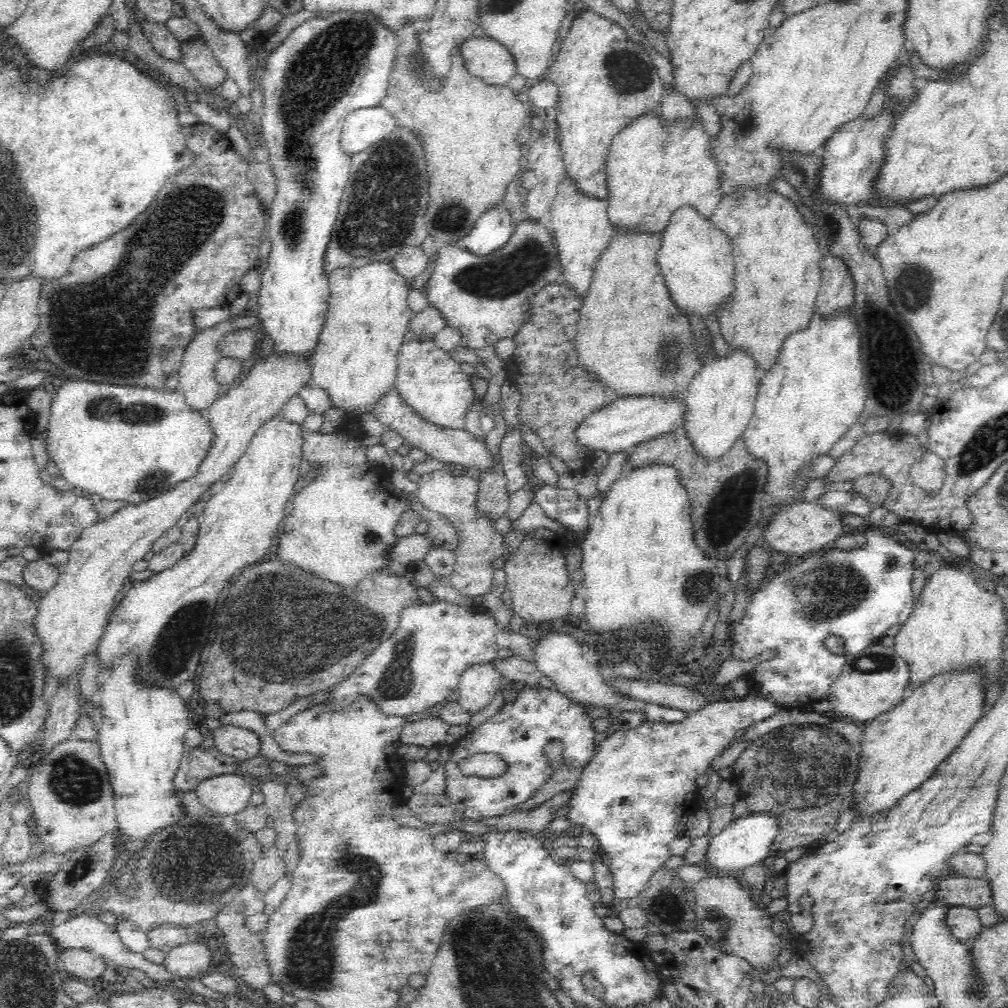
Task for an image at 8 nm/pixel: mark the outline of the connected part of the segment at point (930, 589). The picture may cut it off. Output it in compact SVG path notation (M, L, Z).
M951 565L941 566L930 574L925 580L924 586L913 598L913 609L902 624L902 628L894 639L894 650L907 663L910 670L909 691L926 682L928 678L938 674L944 674L948 670L956 670L956 667L969 667L978 665L984 667L987 672L987 688L1002 673L1002 638L1006 630L1006 618L1002 599L998 594L991 594L983 587L978 586L976 574L968 574L960 568Z

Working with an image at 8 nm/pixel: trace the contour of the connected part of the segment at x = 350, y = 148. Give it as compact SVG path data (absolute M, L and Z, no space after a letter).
M381 105L355 110L346 116L340 145L350 156L358 154L394 132L395 122L396 119Z

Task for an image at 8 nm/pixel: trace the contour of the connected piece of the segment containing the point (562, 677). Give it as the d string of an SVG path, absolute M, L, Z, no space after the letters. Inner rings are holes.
M549 632L540 636L536 640L534 648L534 663L537 670L543 675L554 681L554 688L559 692L568 695L568 699L578 702L584 706L592 706L597 709L604 709L605 712L613 710L629 711L632 715L640 711L650 722L676 723L683 722L691 716L685 711L674 708L654 706L643 701L636 701L628 698L626 695L616 694L606 686L605 680L598 670L598 666L592 666L584 659L584 646L580 644L578 638L566 634L566 632Z

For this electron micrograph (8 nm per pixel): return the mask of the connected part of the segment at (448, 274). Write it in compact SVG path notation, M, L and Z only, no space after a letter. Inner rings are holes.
M524 218L515 227L510 239L500 248L493 250L490 254L475 254L474 251L457 244L441 244L436 247L438 254L434 271L424 285L428 304L436 305L446 324L460 330L462 341L460 346L468 349L480 348L483 346L495 345L505 338L514 338L525 325L532 320L532 305L530 298L538 294L546 284L554 284L562 280L564 266L559 260L559 252L554 246L553 234L550 234L540 222L534 218Z

